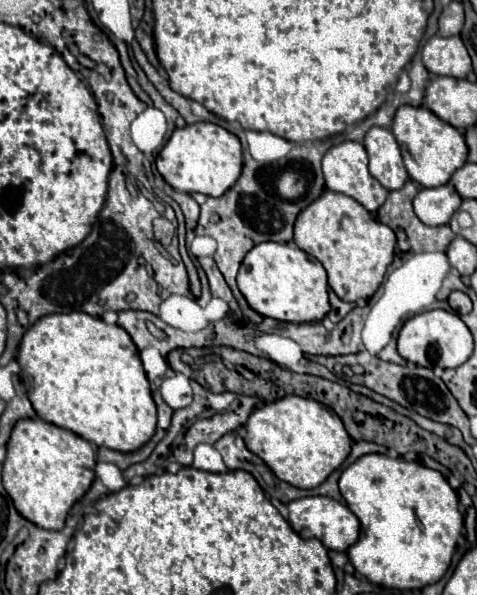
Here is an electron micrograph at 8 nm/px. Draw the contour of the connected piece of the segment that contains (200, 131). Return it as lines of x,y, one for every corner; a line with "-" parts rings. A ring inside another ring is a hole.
197,122
185,128
177,128
169,142
159,152
155,166
159,174
165,178
169,186
187,194
207,194
207,196
221,196
235,180
239,178
243,166
241,142
235,134
227,132
225,128
209,122

